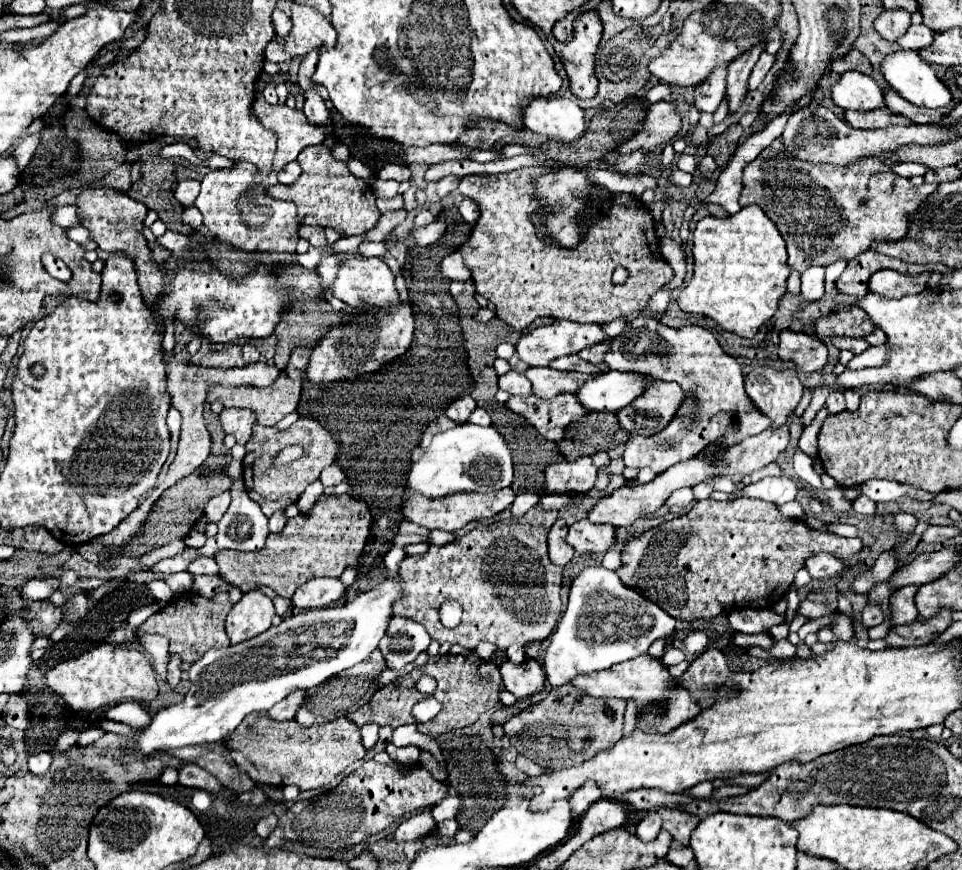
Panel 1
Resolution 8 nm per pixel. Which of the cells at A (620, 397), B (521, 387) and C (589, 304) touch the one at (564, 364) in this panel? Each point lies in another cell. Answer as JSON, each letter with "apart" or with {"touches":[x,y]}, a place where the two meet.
{"A":{"touches":[601,372]},"B":"apart","C":"apart"}

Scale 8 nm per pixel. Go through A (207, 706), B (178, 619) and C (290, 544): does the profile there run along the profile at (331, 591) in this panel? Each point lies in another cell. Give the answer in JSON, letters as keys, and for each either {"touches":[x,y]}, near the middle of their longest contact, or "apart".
{"A":{"touches":[321,607]},"B":"apart","C":{"touches":[310,579]}}

